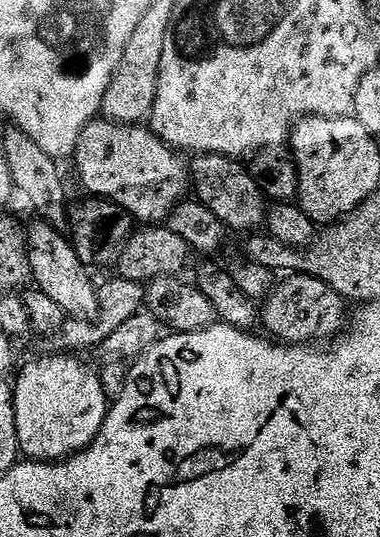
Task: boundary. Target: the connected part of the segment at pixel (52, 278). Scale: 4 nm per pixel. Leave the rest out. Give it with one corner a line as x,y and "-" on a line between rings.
35,221
34,227
28,230
28,249
30,251
30,272
32,282
39,291
46,293
60,306
66,316
93,323
98,317
98,292
96,282
90,279
87,263
80,260
80,256
74,251
73,241
61,231
55,230
43,221

